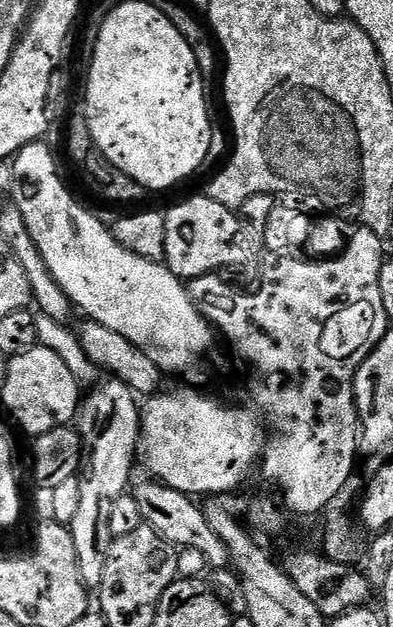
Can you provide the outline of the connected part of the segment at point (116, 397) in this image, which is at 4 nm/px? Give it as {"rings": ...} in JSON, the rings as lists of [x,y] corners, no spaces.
{"rings":[[[104,381],[98,388],[92,389],[92,394],[82,399],[77,415],[77,426],[82,433],[89,458],[91,454],[91,474],[89,478],[86,477],[83,501],[71,521],[71,531],[77,548],[81,550],[83,578],[91,586],[100,585],[103,581],[106,552],[111,549],[115,539],[110,526],[114,502],[128,493],[130,486],[127,485],[135,470],[135,458],[137,462],[141,454],[140,403],[135,403],[136,395],[126,383],[111,381],[113,382]]]}

